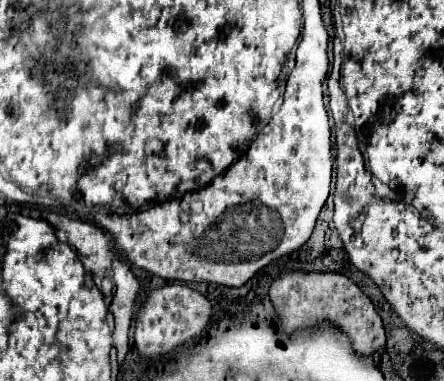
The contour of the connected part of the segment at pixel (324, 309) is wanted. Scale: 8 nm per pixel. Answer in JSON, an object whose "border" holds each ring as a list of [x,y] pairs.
{"border":[[[284,271],[280,277],[272,281],[270,299],[280,317],[280,327],[286,333],[294,333],[296,329],[314,327],[314,325],[320,325],[322,321],[328,321],[338,325],[352,339],[354,349],[362,355],[370,355],[386,343],[382,319],[376,313],[372,301],[346,275],[330,273],[330,271],[322,271],[322,273]]]}

